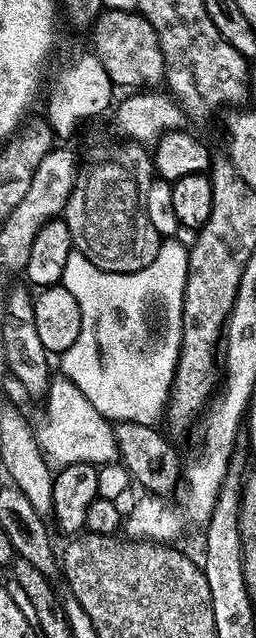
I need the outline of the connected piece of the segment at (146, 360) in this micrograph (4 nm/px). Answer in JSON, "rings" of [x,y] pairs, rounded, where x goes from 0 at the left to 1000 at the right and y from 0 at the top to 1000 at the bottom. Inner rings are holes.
{"rings":[[[684,370],[656,371],[625,384],[598,414],[516,429],[410,426],[379,420],[379,414],[332,408],[332,401],[305,395],[285,395],[270,408],[254,408],[238,447],[301,470],[316,517],[301,533],[285,534],[285,542],[238,555],[238,586],[281,597],[332,618],[332,625],[438,663],[531,660],[535,665],[605,668],[664,619],[668,597],[684,594],[684,572],[699,563],[699,541],[715,531],[715,466],[738,397],[734,387],[711,386],[699,376]],[[590,478],[621,484],[637,506],[621,511],[621,525],[574,542],[574,480]]]}

